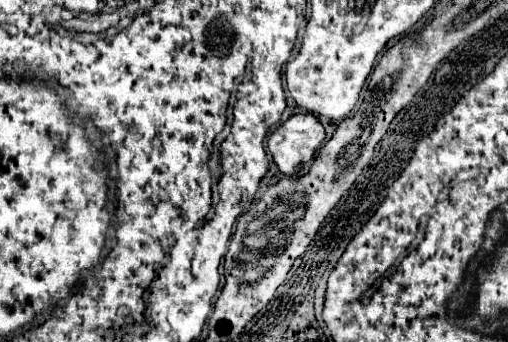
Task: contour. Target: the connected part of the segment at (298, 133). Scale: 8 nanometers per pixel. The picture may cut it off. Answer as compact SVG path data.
M296 113L268 139L268 151L286 177L296 175L324 141L324 127L312 113Z

